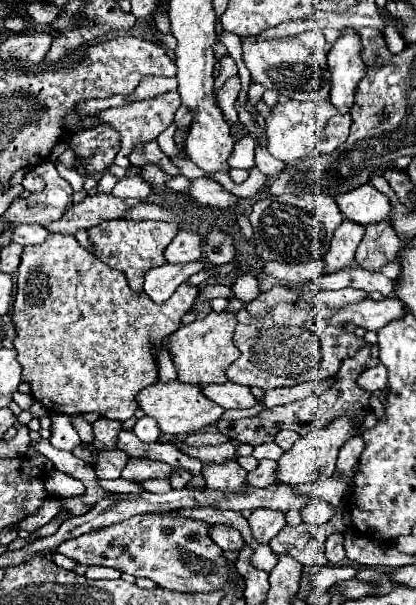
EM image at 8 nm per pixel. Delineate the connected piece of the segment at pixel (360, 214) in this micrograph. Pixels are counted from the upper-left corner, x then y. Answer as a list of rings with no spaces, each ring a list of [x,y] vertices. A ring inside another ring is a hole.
[[[369,183],[351,189],[349,193],[337,195],[335,201],[345,219],[351,219],[363,227],[371,223],[379,223],[391,213],[389,199]]]

